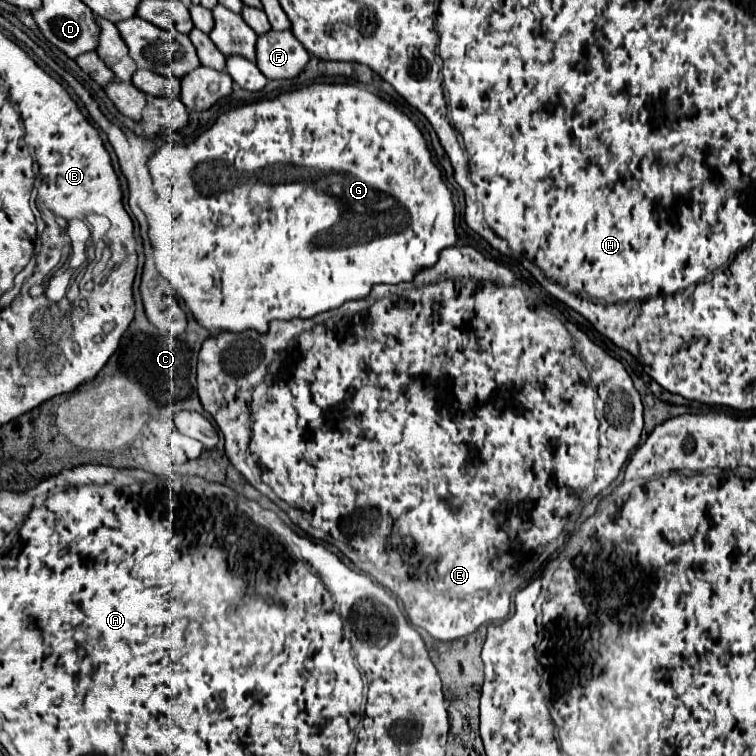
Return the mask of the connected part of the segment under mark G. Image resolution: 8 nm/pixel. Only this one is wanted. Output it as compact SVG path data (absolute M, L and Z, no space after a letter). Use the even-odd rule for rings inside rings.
M309 84L297 90L281 92L275 98L263 98L253 104L243 104L221 114L211 128L197 136L197 140L183 146L166 142L151 158L140 157L131 156L137 178L137 188L133 192L137 208L143 210L145 234L149 236L151 246L151 252L145 252L143 242L145 264L140 293L173 294L177 304L179 300L183 300L197 324L203 326L211 336L219 336L221 332L247 330L265 334L271 320L313 318L317 314L339 308L347 300L367 298L375 284L411 282L417 272L435 266L435 260L439 260L441 250L457 246L455 204L451 198L451 190L446 186L442 172L435 164L421 130L399 108L371 94L367 88L359 84ZM383 218L387 218L387 224L391 226L389 232L383 232L381 228Z

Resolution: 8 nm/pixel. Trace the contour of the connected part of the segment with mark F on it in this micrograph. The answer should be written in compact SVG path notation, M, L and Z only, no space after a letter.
M269 30L257 38L255 46L255 64L269 80L277 78L295 78L305 64L309 62L309 54L303 44L291 34L291 30L275 32Z

